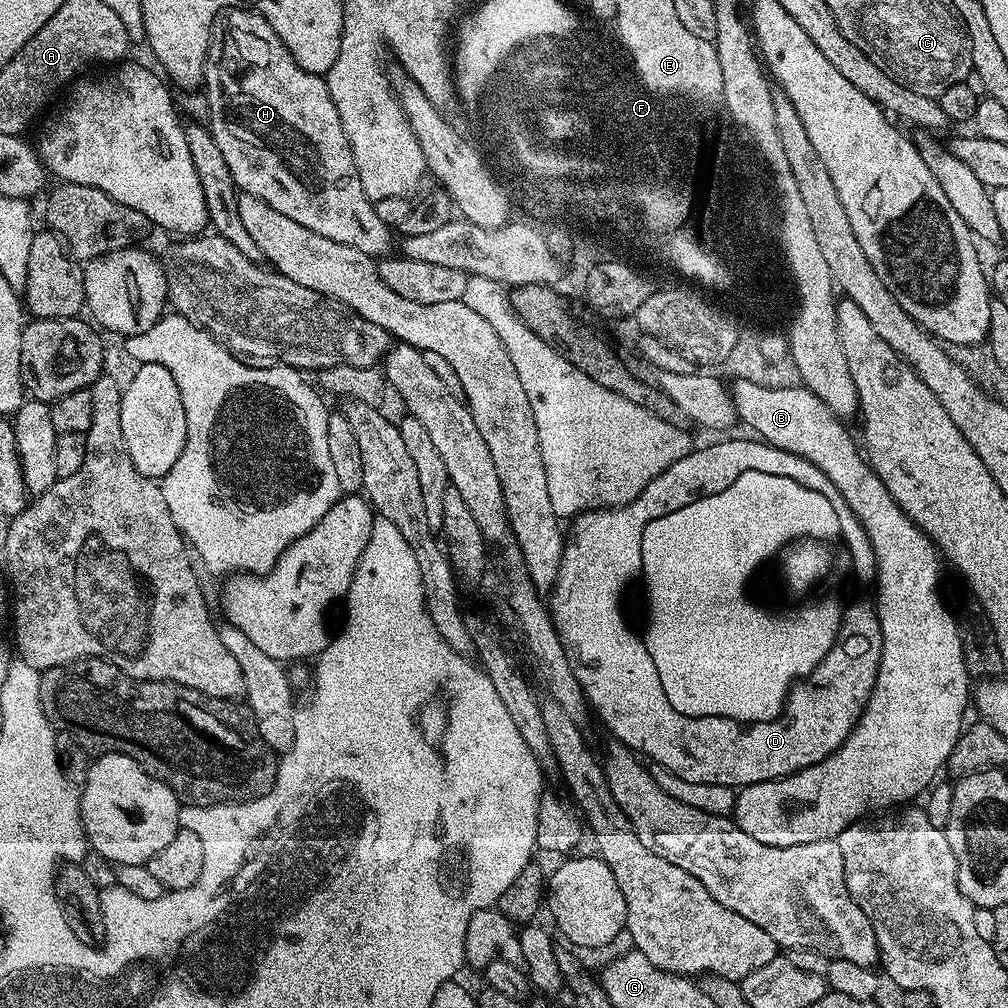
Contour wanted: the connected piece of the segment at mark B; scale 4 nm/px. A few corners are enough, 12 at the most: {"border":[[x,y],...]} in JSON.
{"border":[[733,379],[739,423],[868,535],[884,645],[852,733],[736,792],[766,846],[835,840],[937,779],[966,724],[941,553],[810,389]]}

